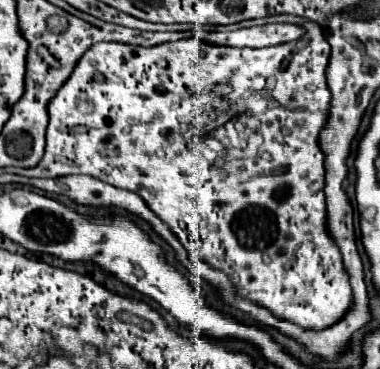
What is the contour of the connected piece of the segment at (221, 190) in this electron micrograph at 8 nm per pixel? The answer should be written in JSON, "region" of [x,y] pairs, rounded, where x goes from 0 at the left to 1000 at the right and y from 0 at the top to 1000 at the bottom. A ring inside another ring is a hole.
{"region":[[[763,43],[763,60],[805,70],[805,92],[789,108],[684,136],[558,125],[521,103],[405,130],[284,114],[242,125],[200,173],[163,244],[126,282],[132,347],[121,363],[121,417],[111,439],[53,466],[68,466],[68,477],[84,482],[242,472],[305,509],[363,520],[495,672],[500,699],[595,732],[634,805],[711,835],[726,856],[768,867],[795,889],[847,894],[889,873],[926,829],[926,791],[895,678],[858,629],[847,520],[853,423],[837,401],[837,358],[858,336],[868,293],[868,249],[853,211],[868,125],[832,60],[784,43]],[[700,228],[721,228],[711,260],[721,287],[737,293],[742,325],[774,325],[774,352],[763,352],[763,401],[747,407],[753,444],[732,450],[732,472],[716,472],[711,461],[695,461],[700,472],[621,472],[621,461],[721,455],[721,407],[711,407],[711,385],[689,390],[689,417],[679,417],[679,428],[563,444],[574,461],[537,439],[537,428],[500,417],[500,396],[521,363],[553,363],[605,331],[605,320],[642,304],[632,271],[647,260],[647,233]],[[521,450],[547,455],[537,499],[521,482]]]}

